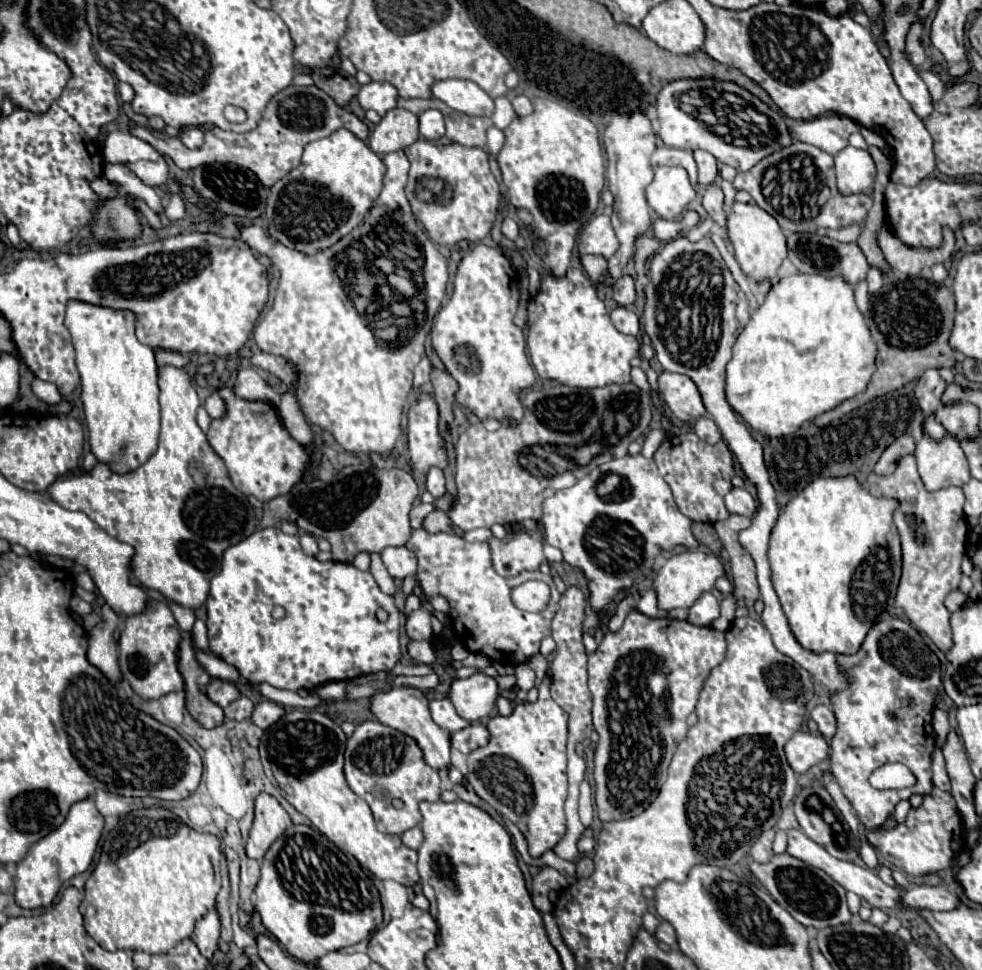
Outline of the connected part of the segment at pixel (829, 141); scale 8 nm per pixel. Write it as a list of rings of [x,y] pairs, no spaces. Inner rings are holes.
[[[832,115],[808,121],[788,121],[788,129],[796,141],[816,145],[822,151],[836,155],[848,145],[848,137],[854,131],[860,131],[860,125],[848,117]]]

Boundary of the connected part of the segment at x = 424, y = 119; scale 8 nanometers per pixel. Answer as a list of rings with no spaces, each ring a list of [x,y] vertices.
[[[438,109],[424,111],[420,115],[420,133],[426,139],[440,139],[444,135],[444,115]]]

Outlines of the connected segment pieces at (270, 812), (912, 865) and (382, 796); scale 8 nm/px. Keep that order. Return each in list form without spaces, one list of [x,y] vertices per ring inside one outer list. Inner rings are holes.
[[[260,793],[255,801],[254,823],[246,843],[246,855],[260,861],[290,823],[292,821],[286,809],[272,795]]]
[[[932,787],[932,791],[924,795],[922,805],[918,809],[910,809],[904,823],[898,823],[894,829],[864,827],[862,835],[892,865],[896,865],[898,869],[902,869],[904,873],[912,877],[918,877],[918,875],[936,873],[940,869],[946,869],[952,863],[954,855],[958,855],[964,847],[962,827],[964,825],[962,825],[962,819],[960,819],[952,795],[940,791],[938,787]]]
[[[364,721],[356,727],[354,735],[348,737],[344,759],[344,773],[350,789],[370,805],[376,825],[384,833],[402,835],[404,831],[416,827],[422,821],[418,803],[424,799],[440,799],[440,773],[422,759],[418,743],[378,721]],[[394,799],[400,799],[404,807],[396,809],[392,805]]]

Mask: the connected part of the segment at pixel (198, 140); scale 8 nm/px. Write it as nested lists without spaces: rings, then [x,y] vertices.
[[[188,127],[182,131],[180,141],[188,147],[188,149],[198,149],[204,143],[204,133],[200,127]]]

